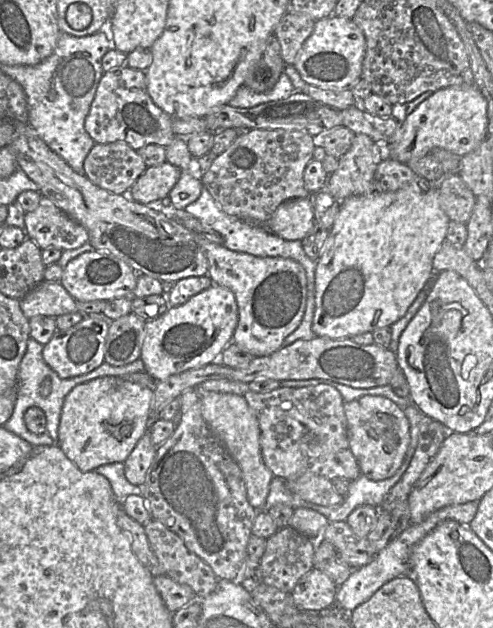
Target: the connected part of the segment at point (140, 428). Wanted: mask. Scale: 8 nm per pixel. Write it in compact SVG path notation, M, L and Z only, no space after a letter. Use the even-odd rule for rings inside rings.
M103 376L78 384L64 399L57 444L82 472L124 462L147 430L153 389L121 376Z

